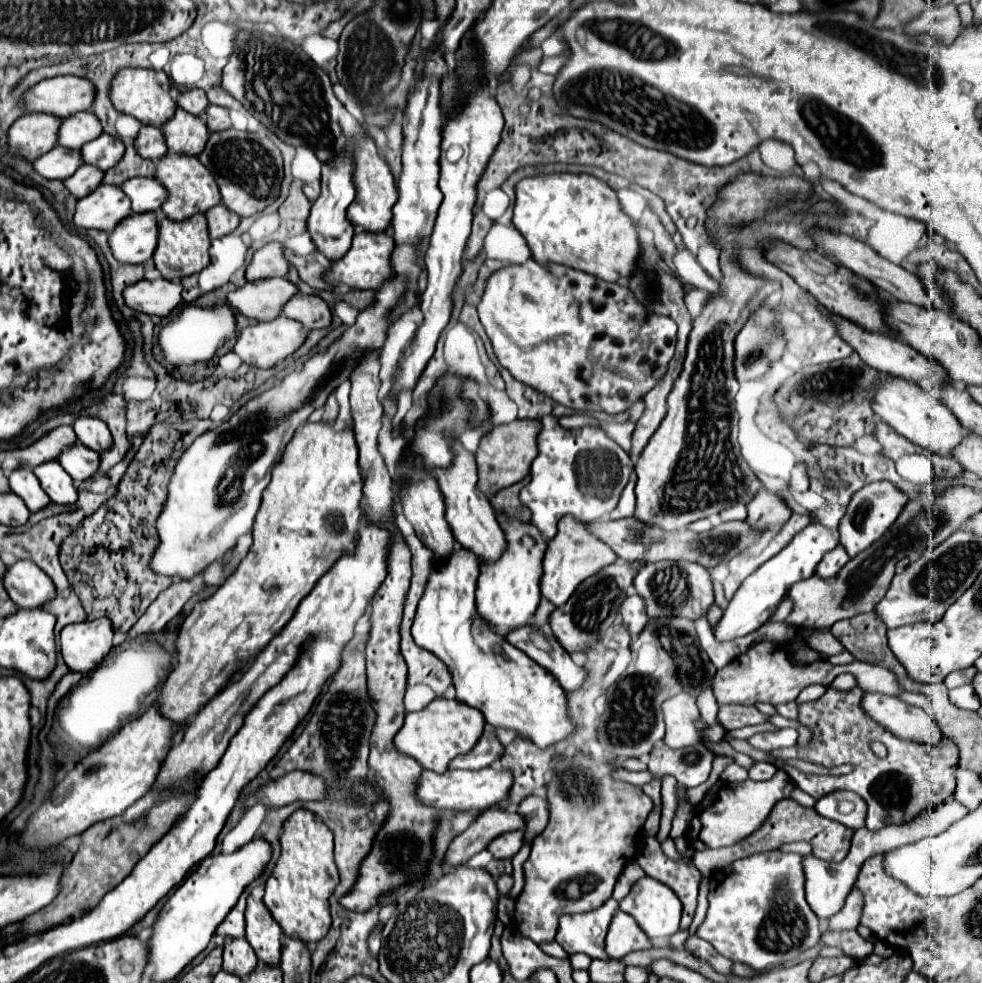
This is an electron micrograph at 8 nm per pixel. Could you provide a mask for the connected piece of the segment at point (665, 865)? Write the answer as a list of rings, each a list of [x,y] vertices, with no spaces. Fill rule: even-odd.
[[[650,836],[650,838],[646,838],[646,842],[644,842],[644,850],[640,852],[640,856],[636,858],[636,862],[644,868],[644,872],[650,876],[650,878],[656,878],[658,882],[662,882],[662,884],[666,884],[668,888],[672,888],[674,890],[674,894],[680,898],[680,902],[682,902],[682,906],[684,906],[684,912],[682,912],[682,930],[684,928],[688,928],[690,926],[690,922],[692,922],[692,916],[694,916],[694,910],[696,910],[696,896],[698,896],[698,884],[700,884],[700,878],[702,878],[702,874],[694,868],[694,864],[692,864],[692,856],[694,856],[694,848],[692,848],[692,844],[688,844],[688,840],[674,840],[676,842],[676,850],[678,850],[678,854],[682,856],[680,860],[670,860],[670,858],[666,858],[664,856],[664,852],[660,850],[660,842],[654,838],[654,836]]]

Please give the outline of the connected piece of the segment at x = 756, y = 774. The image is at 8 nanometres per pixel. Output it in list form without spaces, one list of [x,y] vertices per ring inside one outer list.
[[[754,762],[750,766],[750,778],[752,780],[770,780],[774,776],[774,772],[776,772],[776,768],[768,762]]]

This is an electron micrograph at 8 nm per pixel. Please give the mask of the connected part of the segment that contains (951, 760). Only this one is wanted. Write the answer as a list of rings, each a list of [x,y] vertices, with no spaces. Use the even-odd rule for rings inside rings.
[[[828,688],[822,698],[816,702],[806,702],[798,706],[798,722],[806,726],[812,732],[812,740],[806,746],[794,744],[790,748],[780,748],[770,752],[774,760],[786,762],[790,758],[802,758],[808,762],[822,764],[826,768],[840,766],[840,764],[852,764],[854,770],[844,776],[816,776],[816,774],[804,774],[788,764],[778,766],[784,770],[800,790],[808,792],[812,798],[820,800],[822,796],[834,792],[834,790],[852,790],[860,794],[868,804],[868,818],[866,828],[878,830],[884,828],[884,824],[902,824],[910,822],[922,812],[934,808],[936,804],[946,802],[956,790],[956,776],[954,766],[958,766],[958,746],[944,738],[938,746],[920,744],[912,740],[902,740],[888,732],[882,724],[872,720],[866,710],[862,708],[862,696],[860,688],[854,688],[850,692],[838,692]],[[870,740],[880,740],[888,748],[886,758],[878,758],[870,750]]]

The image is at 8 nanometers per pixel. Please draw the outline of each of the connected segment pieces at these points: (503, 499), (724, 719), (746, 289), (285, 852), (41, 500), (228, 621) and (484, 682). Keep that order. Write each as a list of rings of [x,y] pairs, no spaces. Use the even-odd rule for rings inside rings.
[[[526,476],[524,480],[500,490],[498,494],[492,496],[492,508],[494,510],[502,510],[510,516],[516,516],[520,520],[530,520],[530,510],[520,502],[520,490],[530,482],[530,476]]]
[[[728,704],[728,706],[720,706],[718,708],[718,716],[716,716],[718,724],[730,732],[742,726],[752,726],[752,724],[762,724],[768,720],[766,714],[762,714],[756,706],[736,706],[736,704]]]
[[[728,242],[720,254],[720,268],[722,292],[708,300],[704,310],[694,322],[694,328],[688,336],[688,350],[680,378],[676,380],[670,396],[668,396],[668,414],[662,420],[656,434],[650,438],[648,446],[644,448],[640,460],[636,462],[634,470],[638,474],[636,484],[636,518],[648,524],[660,524],[668,530],[686,528],[688,524],[708,518],[712,514],[722,512],[724,508],[732,506],[734,502],[748,504],[756,492],[762,488],[756,474],[750,470],[746,460],[740,454],[738,446],[738,412],[734,408],[734,396],[738,392],[738,382],[734,376],[734,338],[750,318],[750,314],[764,304],[768,296],[780,290],[780,284],[766,282],[752,274],[746,274],[734,262],[734,244]]]
[[[298,810],[284,822],[284,828],[280,832],[280,844],[282,844],[282,854],[280,854],[280,860],[278,860],[272,876],[266,880],[264,904],[270,910],[272,918],[280,924],[284,936],[298,938],[304,944],[318,942],[330,930],[330,902],[328,900],[330,900],[330,896],[332,896],[332,892],[334,892],[334,888],[338,886],[338,880],[340,880],[336,864],[334,864],[334,856],[332,856],[332,850],[334,850],[332,832],[328,830],[326,824],[316,822],[312,812]]]
[[[18,468],[18,470],[12,472],[10,488],[12,488],[14,494],[18,494],[26,502],[30,512],[38,512],[38,510],[42,510],[50,504],[48,494],[40,488],[38,478],[28,468]]]
[[[306,422],[300,426],[286,446],[280,462],[272,470],[272,482],[264,490],[260,510],[254,522],[254,544],[234,574],[208,598],[194,604],[186,616],[176,642],[178,654],[174,670],[158,692],[158,704],[164,716],[176,724],[188,724],[192,716],[204,708],[228,682],[236,676],[294,616],[302,598],[310,594],[314,584],[342,558],[356,548],[360,524],[362,476],[358,468],[358,448],[352,428],[336,432],[326,422]]]
[[[456,548],[456,552],[438,564],[438,568],[430,574],[418,604],[412,624],[414,642],[420,648],[436,654],[448,666],[454,680],[456,698],[460,702],[478,708],[486,722],[494,728],[514,728],[520,732],[520,736],[530,738],[540,748],[546,748],[572,734],[574,726],[568,718],[564,690],[578,690],[586,680],[586,672],[582,666],[572,662],[570,654],[552,634],[544,634],[550,644],[550,650],[546,652],[534,644],[532,636],[536,630],[532,626],[516,628],[508,632],[504,640],[486,620],[482,620],[476,612],[474,596],[478,572],[480,560],[466,548]]]

